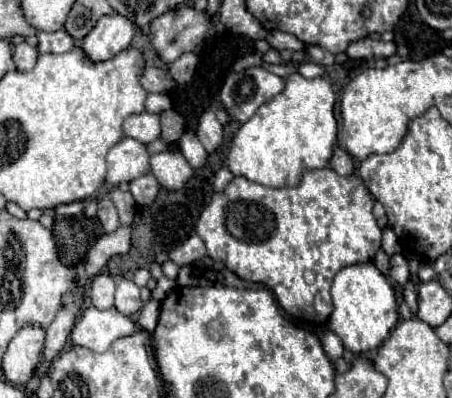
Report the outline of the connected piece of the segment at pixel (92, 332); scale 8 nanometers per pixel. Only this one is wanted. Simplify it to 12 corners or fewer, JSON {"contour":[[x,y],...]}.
{"contour":[[115,307],[83,309],[75,345],[107,351],[143,327]]}

